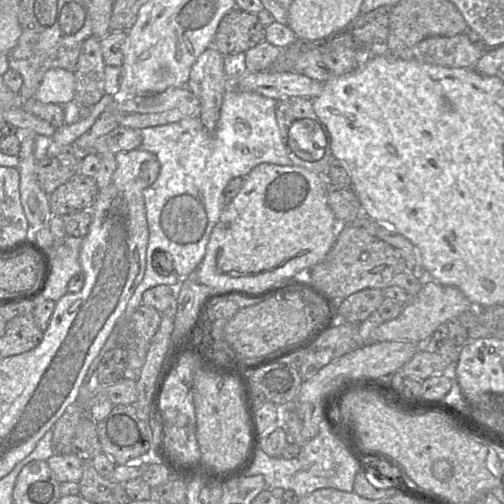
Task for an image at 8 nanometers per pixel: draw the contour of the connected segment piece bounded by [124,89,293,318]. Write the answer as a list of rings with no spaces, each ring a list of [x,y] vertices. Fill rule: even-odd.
[[[227,89],[223,95],[220,115],[214,134],[209,134],[200,117],[190,117],[179,122],[141,129],[142,143],[139,149],[153,153],[159,162],[160,170],[156,181],[143,193],[149,238],[146,249],[146,267],[142,281],[130,298],[124,318],[131,316],[142,305],[143,293],[159,285],[177,288],[180,280],[194,276],[204,258],[212,229],[224,209],[223,191],[234,178],[245,178],[259,164],[279,166],[293,165],[282,142],[275,114],[276,100],[253,92],[241,92]],[[156,252],[163,252],[171,257],[174,273],[159,275],[152,264]]]

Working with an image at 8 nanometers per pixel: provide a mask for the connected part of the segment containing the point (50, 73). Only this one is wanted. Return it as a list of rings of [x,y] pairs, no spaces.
[[[62,68],[48,70],[33,96],[43,103],[65,105],[74,99],[74,72]]]

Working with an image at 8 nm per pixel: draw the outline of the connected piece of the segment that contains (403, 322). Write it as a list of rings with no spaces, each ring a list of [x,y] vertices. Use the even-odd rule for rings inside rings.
[[[423,278],[423,286],[417,296],[404,305],[400,315],[383,321],[370,332],[370,344],[384,341],[412,342],[423,345],[433,332],[444,323],[468,311],[472,306],[466,296],[456,287],[439,284]]]

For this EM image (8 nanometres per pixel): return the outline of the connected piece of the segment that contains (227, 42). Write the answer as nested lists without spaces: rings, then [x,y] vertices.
[[[234,8],[225,14],[220,20],[212,46],[220,52],[223,57],[245,53],[265,39],[265,27],[259,22],[257,14],[252,14],[238,8]]]

